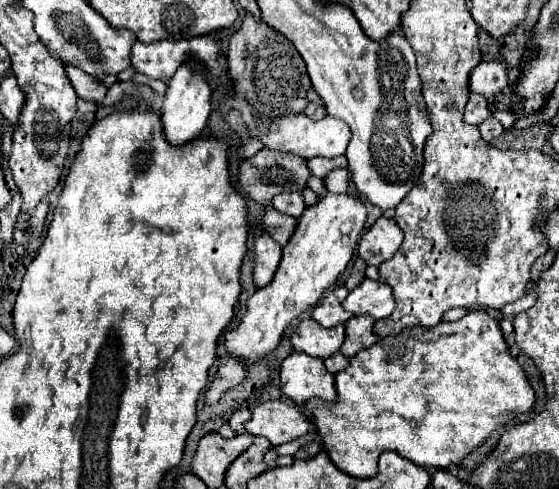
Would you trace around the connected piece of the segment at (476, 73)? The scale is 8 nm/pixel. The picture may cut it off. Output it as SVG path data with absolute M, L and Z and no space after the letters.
M481 61L469 77L469 91L485 95L489 101L493 101L495 93L507 89L507 85L507 67L499 61Z

